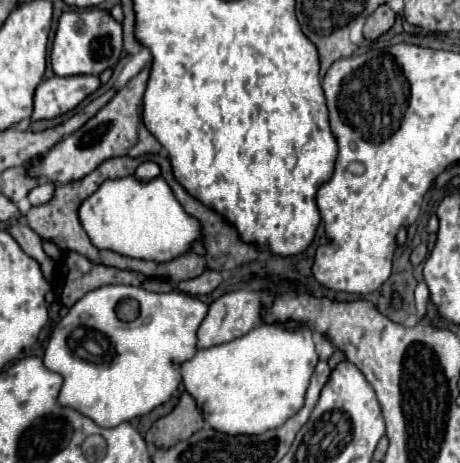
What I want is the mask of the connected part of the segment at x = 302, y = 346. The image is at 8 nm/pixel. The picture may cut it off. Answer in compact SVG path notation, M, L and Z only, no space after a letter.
M289 320L289 322L261 324L237 340L197 350L197 354L191 360L183 362L179 370L183 376L185 390L193 396L193 400L203 412L205 422L213 430L231 436L239 434L253 436L283 426L285 420L289 420L301 410L317 360L319 358L315 352L311 328L307 324Z

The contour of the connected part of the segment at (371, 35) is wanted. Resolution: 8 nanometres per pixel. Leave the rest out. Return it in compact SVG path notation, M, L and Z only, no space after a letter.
M383 4L367 18L365 28L363 28L363 36L367 40L375 40L381 34L385 34L393 26L393 22L395 22L395 12L387 4Z

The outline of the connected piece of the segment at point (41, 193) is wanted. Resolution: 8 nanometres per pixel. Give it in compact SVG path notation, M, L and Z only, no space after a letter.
M43 182L43 184L35 186L35 188L27 194L27 198L31 200L33 206L39 206L39 204L49 202L49 200L53 198L53 192L55 192L55 184L53 184L53 182Z

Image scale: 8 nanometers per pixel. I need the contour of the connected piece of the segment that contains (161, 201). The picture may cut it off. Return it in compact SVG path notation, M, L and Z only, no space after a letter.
M135 176L105 180L87 200L83 200L77 214L97 248L139 260L175 260L187 254L193 242L201 238L201 222L181 208L163 176L147 182L141 182Z

